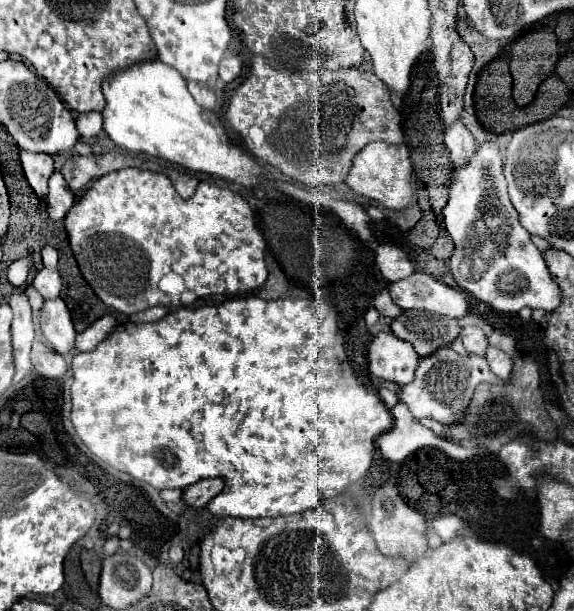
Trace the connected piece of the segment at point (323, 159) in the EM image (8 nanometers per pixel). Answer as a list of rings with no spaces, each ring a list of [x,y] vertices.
[[[252,58],[250,76],[234,90],[226,118],[230,126],[240,132],[248,150],[262,162],[278,168],[282,174],[308,184],[308,186],[330,186],[344,182],[350,162],[358,150],[374,140],[392,144],[404,142],[400,128],[400,114],[390,100],[390,92],[376,78],[374,72],[362,68],[338,68],[338,70],[308,70],[288,72],[272,68],[266,58]]]

